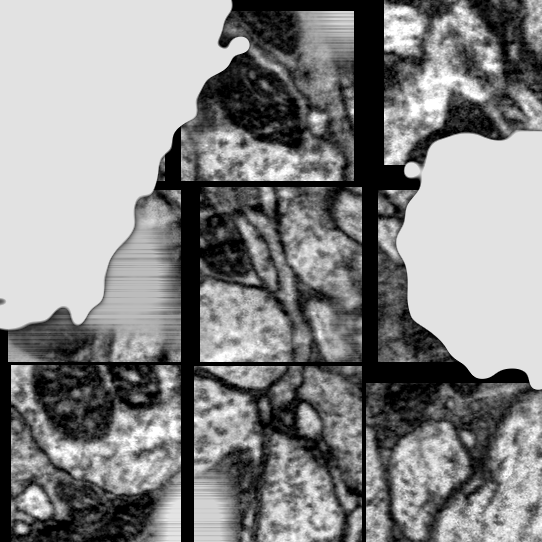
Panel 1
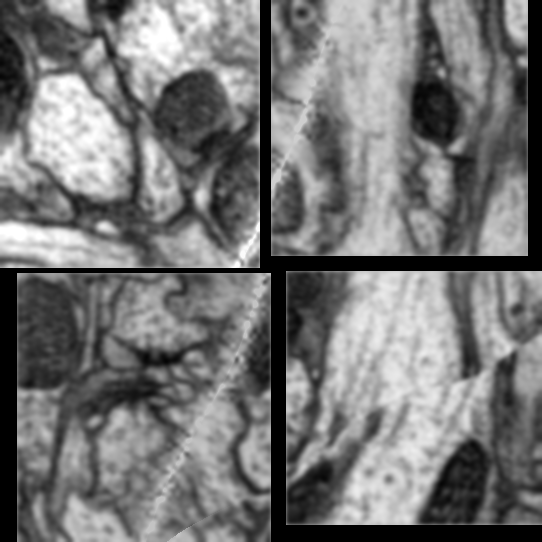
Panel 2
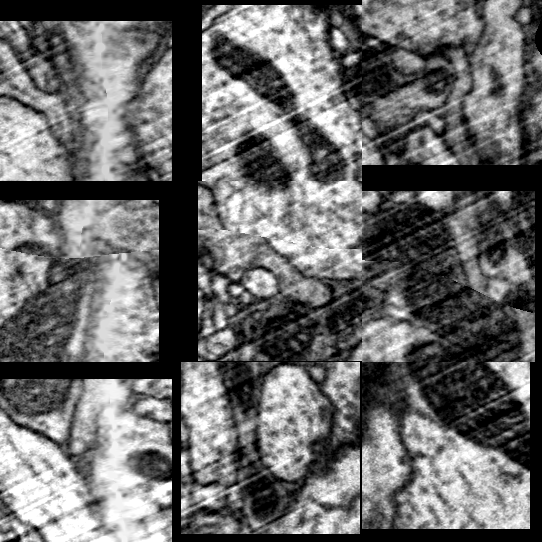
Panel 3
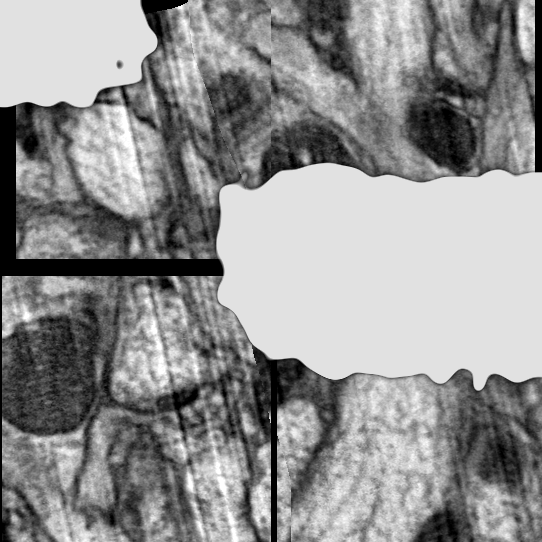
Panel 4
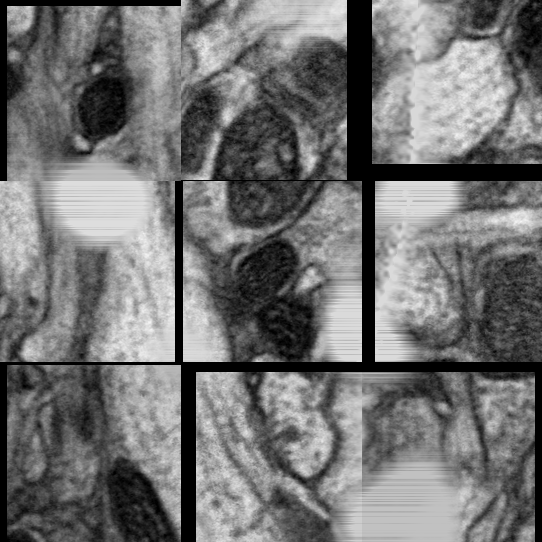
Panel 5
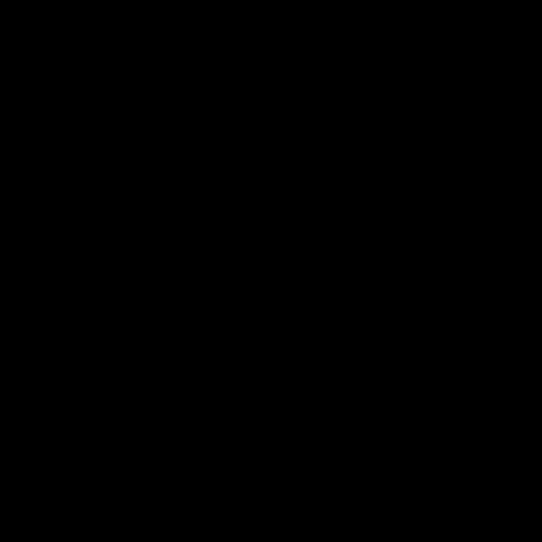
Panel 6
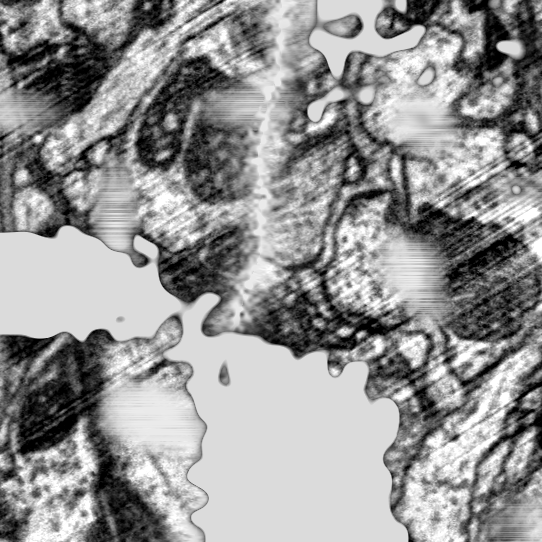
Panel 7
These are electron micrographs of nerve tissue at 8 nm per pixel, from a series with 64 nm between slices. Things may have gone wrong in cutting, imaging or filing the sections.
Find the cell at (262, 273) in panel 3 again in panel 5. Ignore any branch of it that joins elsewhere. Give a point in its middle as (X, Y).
(312, 279)

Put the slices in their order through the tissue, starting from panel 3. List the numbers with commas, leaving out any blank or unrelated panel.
3, 1, 7, 4, 5, 2

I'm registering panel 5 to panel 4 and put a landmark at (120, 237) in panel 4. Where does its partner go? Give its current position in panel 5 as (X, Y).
(468, 190)

